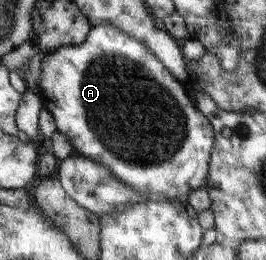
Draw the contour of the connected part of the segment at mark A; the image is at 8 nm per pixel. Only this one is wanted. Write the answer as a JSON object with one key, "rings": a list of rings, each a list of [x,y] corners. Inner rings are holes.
{"rings":[[[109,23],[99,26],[92,26],[88,38],[77,46],[65,46],[55,51],[45,52],[45,57],[41,63],[40,94],[49,112],[53,115],[56,130],[66,134],[74,144],[74,150],[78,155],[104,164],[110,171],[121,178],[127,186],[131,186],[135,192],[149,196],[153,200],[179,200],[186,201],[186,197],[194,189],[202,185],[207,186],[208,162],[215,142],[213,127],[209,119],[192,103],[192,95],[187,84],[179,82],[168,70],[153,51],[145,46],[144,42],[133,38],[132,35],[122,31],[119,27]]]}

